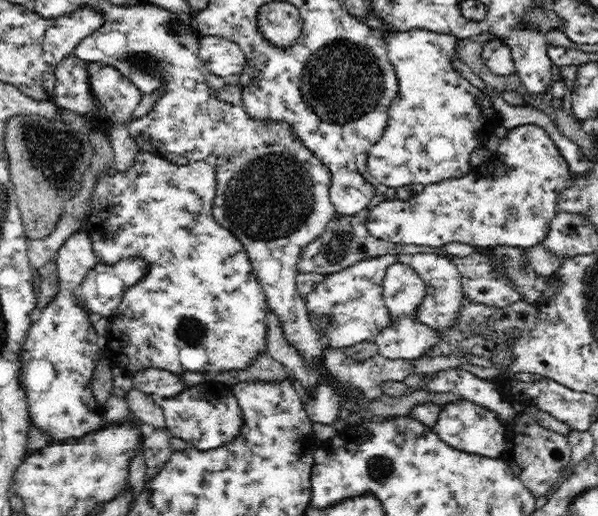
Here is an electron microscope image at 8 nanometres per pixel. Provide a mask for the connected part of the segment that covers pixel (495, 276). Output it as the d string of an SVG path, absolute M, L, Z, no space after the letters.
M434 247L434 252L437 255L448 257L454 266L457 267L461 274L463 296L466 298L466 301L477 305L503 309L526 300L521 286L517 286L515 282L511 281L513 276L509 274L510 262L507 254L497 254L493 247L475 248L474 252L467 257L452 256L446 251L446 248Z

